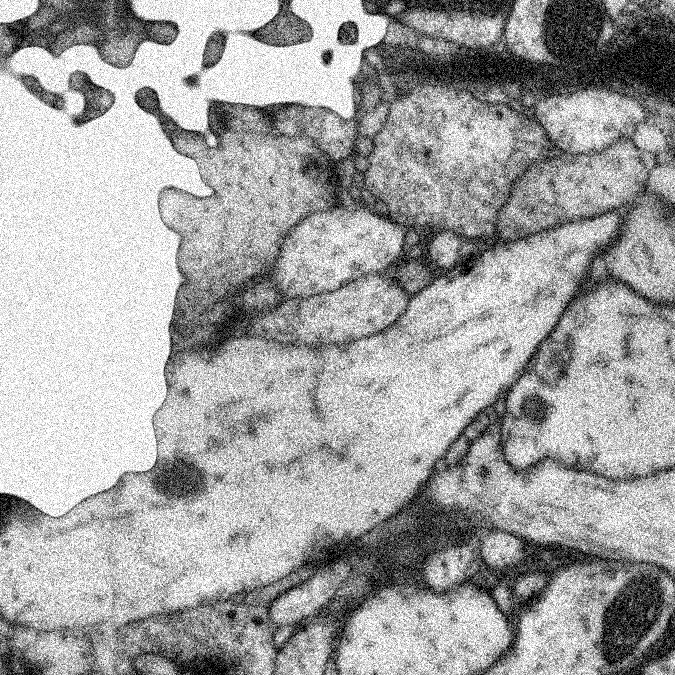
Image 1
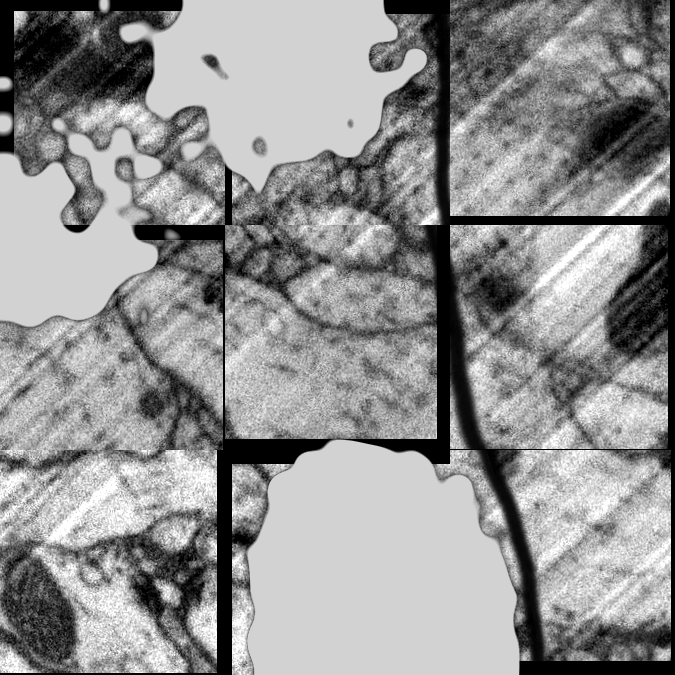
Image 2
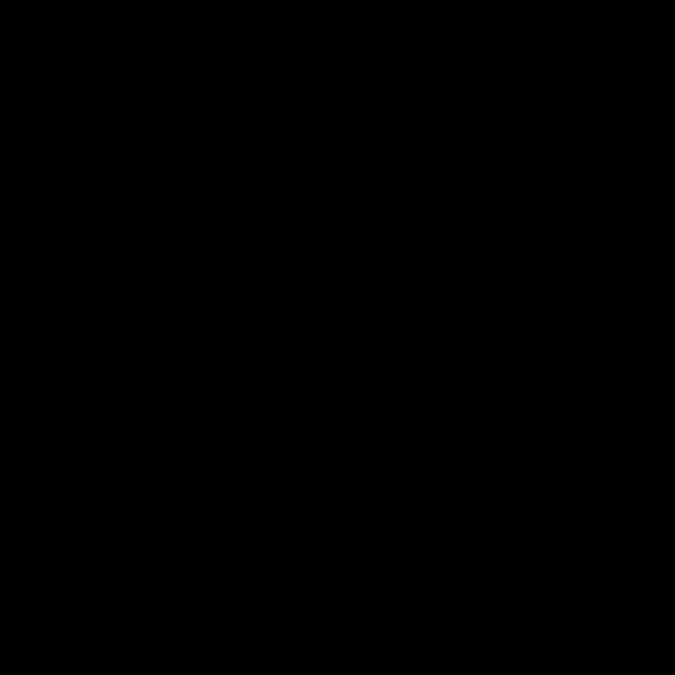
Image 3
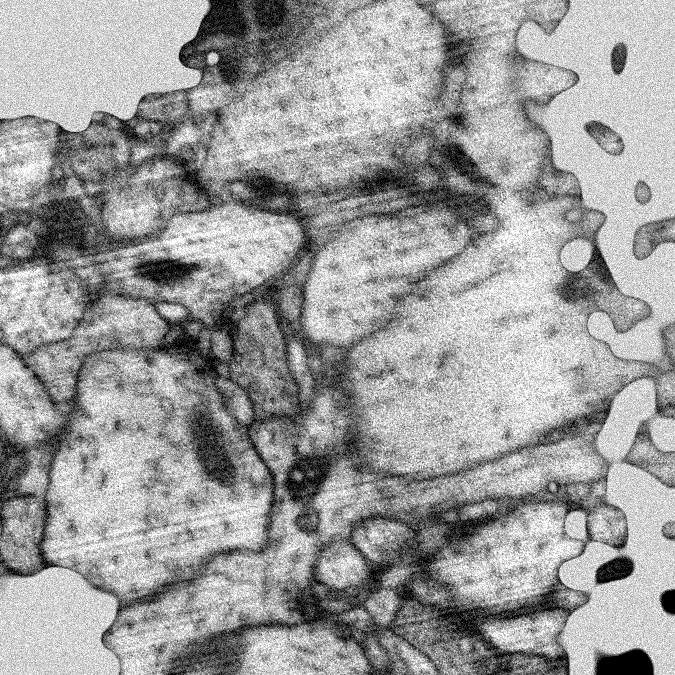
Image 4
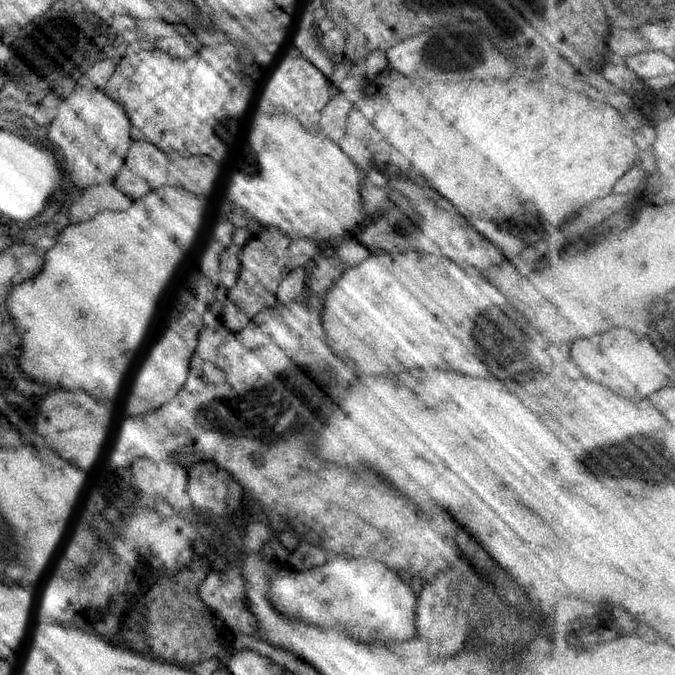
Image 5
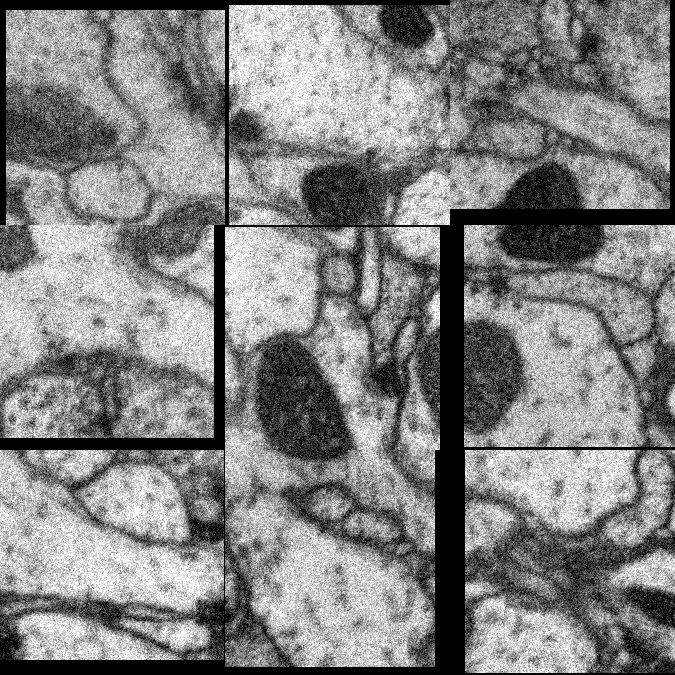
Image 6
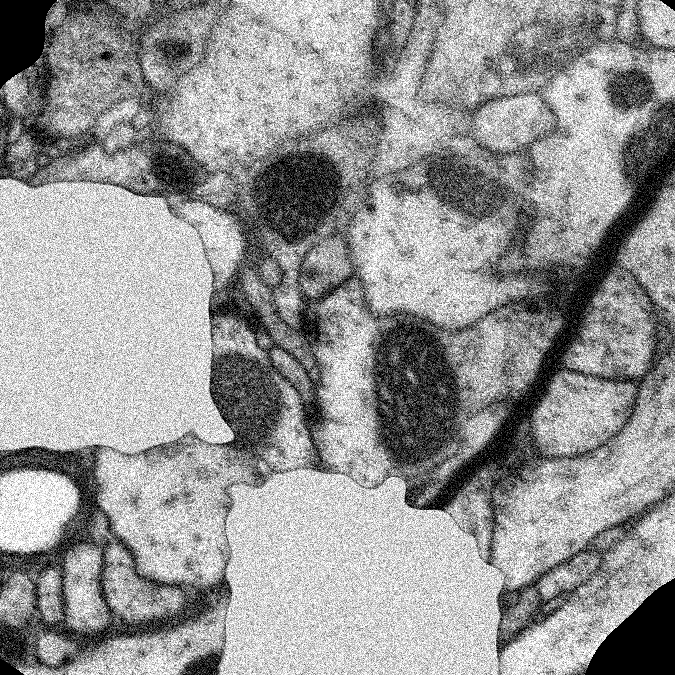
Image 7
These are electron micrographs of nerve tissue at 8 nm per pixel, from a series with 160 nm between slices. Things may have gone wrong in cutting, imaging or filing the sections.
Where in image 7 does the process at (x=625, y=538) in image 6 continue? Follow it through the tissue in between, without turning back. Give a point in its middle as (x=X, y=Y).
(x=134, y=600)

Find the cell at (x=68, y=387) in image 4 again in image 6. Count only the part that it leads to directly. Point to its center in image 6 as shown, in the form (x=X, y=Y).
(x=629, y=316)

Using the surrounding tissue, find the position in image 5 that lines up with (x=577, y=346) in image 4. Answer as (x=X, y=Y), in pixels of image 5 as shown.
(x=500, y=507)

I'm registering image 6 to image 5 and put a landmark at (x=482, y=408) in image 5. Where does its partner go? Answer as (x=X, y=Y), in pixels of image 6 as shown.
(x=158, y=292)

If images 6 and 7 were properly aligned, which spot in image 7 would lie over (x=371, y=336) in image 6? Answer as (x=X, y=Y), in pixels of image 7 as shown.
(x=309, y=361)

